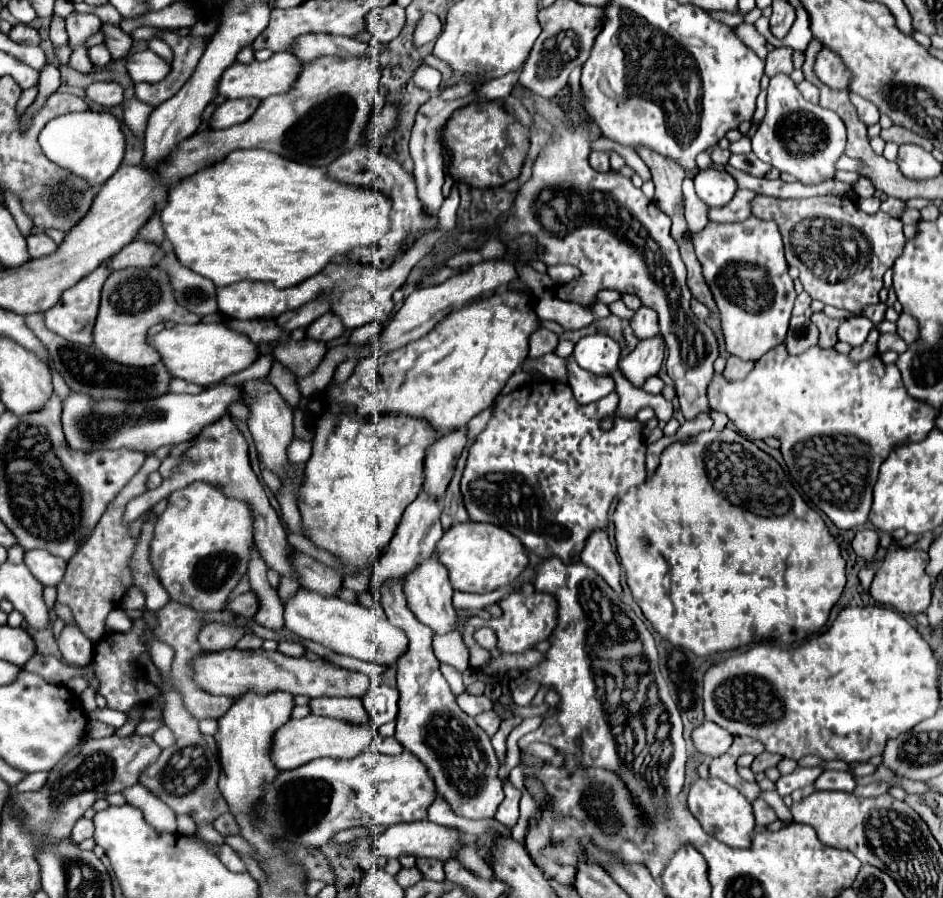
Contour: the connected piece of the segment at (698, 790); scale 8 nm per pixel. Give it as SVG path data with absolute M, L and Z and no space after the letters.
M699 778L693 782L689 790L689 810L699 820L705 832L709 832L719 842L725 842L733 848L751 848L753 830L755 830L755 816L753 816L753 804L737 792L737 788L717 780L717 778Z

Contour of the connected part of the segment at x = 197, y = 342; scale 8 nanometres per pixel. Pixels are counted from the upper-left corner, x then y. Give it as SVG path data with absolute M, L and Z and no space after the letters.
M201 322L195 326L177 324L147 338L147 342L161 354L165 366L175 378L189 380L203 388L223 382L225 378L249 368L259 358L259 346L223 322Z

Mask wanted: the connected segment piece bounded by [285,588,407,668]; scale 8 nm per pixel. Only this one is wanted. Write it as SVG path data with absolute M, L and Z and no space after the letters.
M307 588L297 590L297 594L285 604L285 626L297 636L323 644L325 648L347 654L365 662L391 668L407 652L407 636L401 628L395 628L383 614L383 608L365 608L361 604L351 604L341 598L315 596Z

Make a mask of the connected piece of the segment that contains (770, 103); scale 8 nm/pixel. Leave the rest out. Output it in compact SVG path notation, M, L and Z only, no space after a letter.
M775 74L767 92L767 114L753 136L753 152L779 172L793 174L801 184L815 186L835 180L837 160L845 152L845 124L843 120L819 104L803 98L797 84L787 74Z

